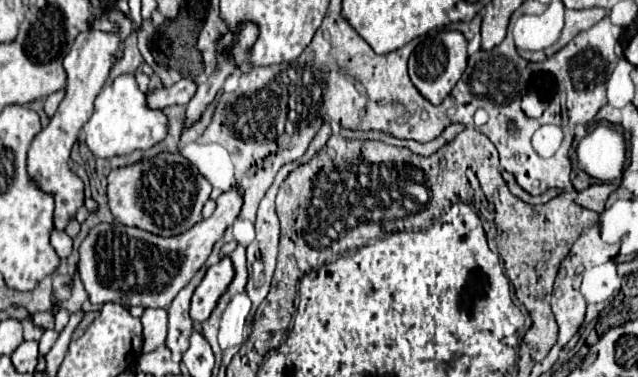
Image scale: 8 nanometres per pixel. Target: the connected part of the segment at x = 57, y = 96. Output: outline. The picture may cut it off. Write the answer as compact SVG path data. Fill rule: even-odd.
M57 91L57 93L53 93L53 95L49 95L49 97L45 99L45 113L47 113L49 119L55 115L61 99L63 99L63 91Z

